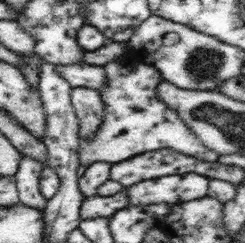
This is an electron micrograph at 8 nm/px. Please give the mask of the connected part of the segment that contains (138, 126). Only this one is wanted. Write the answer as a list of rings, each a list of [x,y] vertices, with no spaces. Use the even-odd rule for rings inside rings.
[[[122,56],[107,62],[104,66],[106,82],[101,96],[104,102],[104,120],[94,138],[80,138],[78,154],[80,165],[88,167],[96,162],[108,162],[114,165],[124,162],[136,154],[158,149],[172,149],[184,152],[192,158],[214,162],[219,154],[206,150],[198,137],[184,124],[176,111],[158,99],[157,86],[164,81],[156,68],[142,62],[132,62]]]

